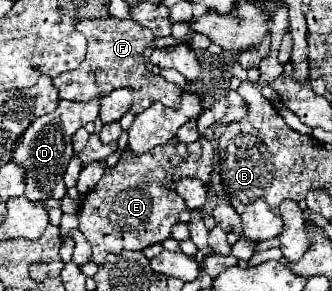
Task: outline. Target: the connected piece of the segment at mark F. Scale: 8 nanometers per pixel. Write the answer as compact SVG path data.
M119 18L81 20L77 24L77 30L83 32L89 40L87 58L81 62L77 70L63 72L53 80L55 86L61 88L61 98L73 100L73 102L89 102L99 94L109 94L115 88L129 86L135 90L135 104L131 108L135 114L143 112L153 102L161 102L163 106L169 106L169 108L179 108L181 88L177 84L167 82L159 74L153 74L145 66L143 52L149 46L149 42L155 38L151 30L143 28L141 24L125 24L125 20L119 20Z

